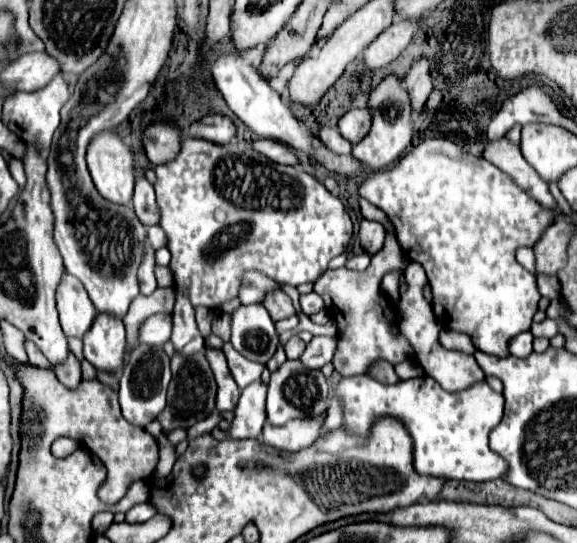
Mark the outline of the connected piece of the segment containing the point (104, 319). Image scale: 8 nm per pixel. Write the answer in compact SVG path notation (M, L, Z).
M99 314L83 338L83 354L97 370L119 374L125 366L125 326L121 318Z

